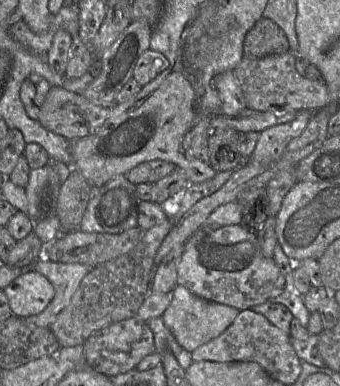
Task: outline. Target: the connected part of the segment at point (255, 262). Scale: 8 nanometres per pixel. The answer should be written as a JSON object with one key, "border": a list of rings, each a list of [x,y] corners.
{"border":[[[237,224],[196,230],[184,243],[177,266],[177,284],[205,300],[241,311],[281,295],[285,279],[274,259],[262,255],[256,233]]]}

